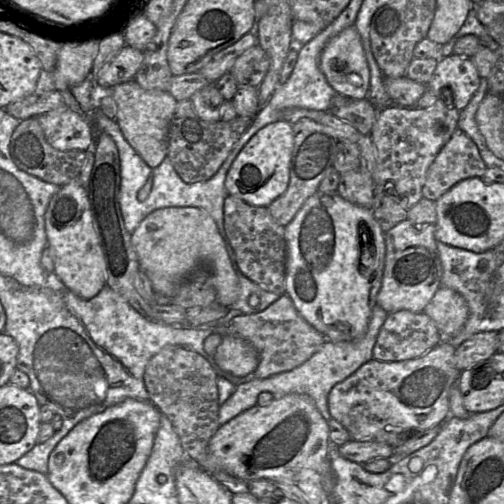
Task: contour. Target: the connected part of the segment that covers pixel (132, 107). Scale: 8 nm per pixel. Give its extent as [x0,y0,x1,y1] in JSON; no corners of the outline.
[109,80,178,167]

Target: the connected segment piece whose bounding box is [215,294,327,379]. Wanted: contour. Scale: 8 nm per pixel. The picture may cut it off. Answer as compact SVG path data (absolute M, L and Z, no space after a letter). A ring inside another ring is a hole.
M283 294L265 310L254 314L242 314L227 324L217 325L215 332L231 334L247 340L257 351L259 363L253 376L266 379L302 365L327 341L325 336L309 324L297 311L291 298Z

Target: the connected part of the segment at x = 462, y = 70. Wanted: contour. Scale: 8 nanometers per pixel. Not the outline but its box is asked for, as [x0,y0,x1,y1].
[425,54,480,111]

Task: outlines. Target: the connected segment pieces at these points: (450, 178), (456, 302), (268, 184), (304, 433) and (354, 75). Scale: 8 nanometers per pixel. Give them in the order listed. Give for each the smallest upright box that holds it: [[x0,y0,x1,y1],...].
[[422,128,486,202],[424,286,469,337],[225,120,293,207],[205,393,335,498],[319,26,370,99]]

